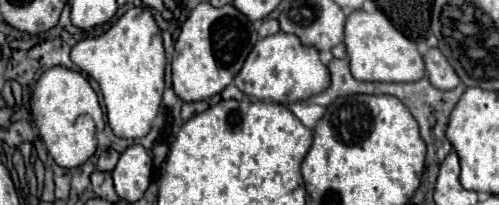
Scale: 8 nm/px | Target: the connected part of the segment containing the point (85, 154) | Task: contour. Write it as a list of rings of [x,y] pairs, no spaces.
[[[60,66],[46,70],[36,82],[32,90],[32,114],[48,154],[62,168],[76,168],[84,164],[96,152],[98,134],[106,126],[98,96],[90,82],[80,72]]]

